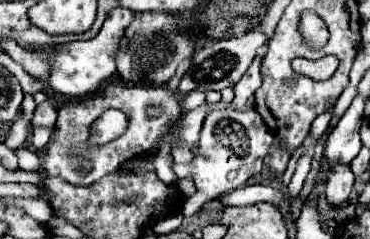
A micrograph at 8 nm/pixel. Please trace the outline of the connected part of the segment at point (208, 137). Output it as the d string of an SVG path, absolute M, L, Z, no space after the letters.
M223 108L223 110L209 112L207 118L203 120L199 150L195 152L195 158L189 164L173 162L175 174L191 176L199 190L191 198L187 198L187 202L183 204L183 214L193 216L205 202L229 190L245 186L251 178L259 176L263 170L263 160L269 154L271 142L273 142L273 132L269 132L265 122L253 108L247 108L247 110Z

